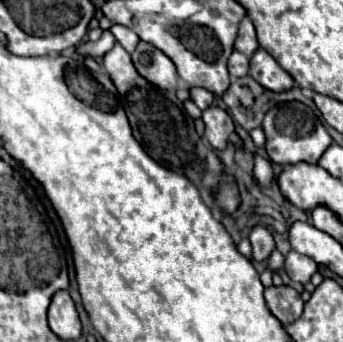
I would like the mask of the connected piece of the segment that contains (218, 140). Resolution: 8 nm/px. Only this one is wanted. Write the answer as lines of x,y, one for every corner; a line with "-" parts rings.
207,107
203,111
203,123
207,141
217,151
223,151
229,143
229,135
233,133
233,119
229,117
229,113
221,107

